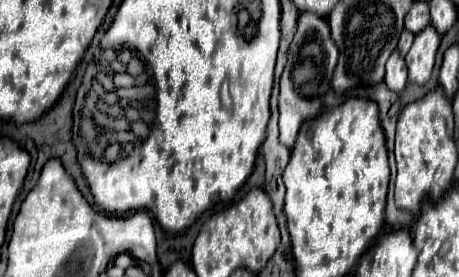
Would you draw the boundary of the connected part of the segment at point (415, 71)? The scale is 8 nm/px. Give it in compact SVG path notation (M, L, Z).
M428 27L416 35L412 49L406 55L410 83L424 85L430 81L438 45L440 45L440 37L436 37L436 29L432 29L432 27Z

